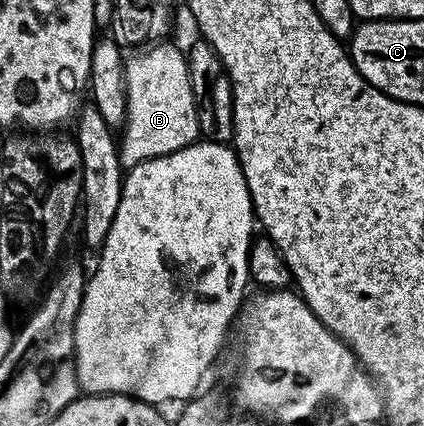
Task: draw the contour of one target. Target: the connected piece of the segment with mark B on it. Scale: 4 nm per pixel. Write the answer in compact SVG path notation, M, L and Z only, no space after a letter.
M167 43L152 44L142 51L136 52L139 53L136 57L128 56L123 66L127 99L125 102L125 120L121 126L123 141L121 137L118 146L119 162L122 163L124 170L132 169L133 166L154 157L181 151L186 145L195 144L201 137L184 50L179 50L175 45L163 44Z

